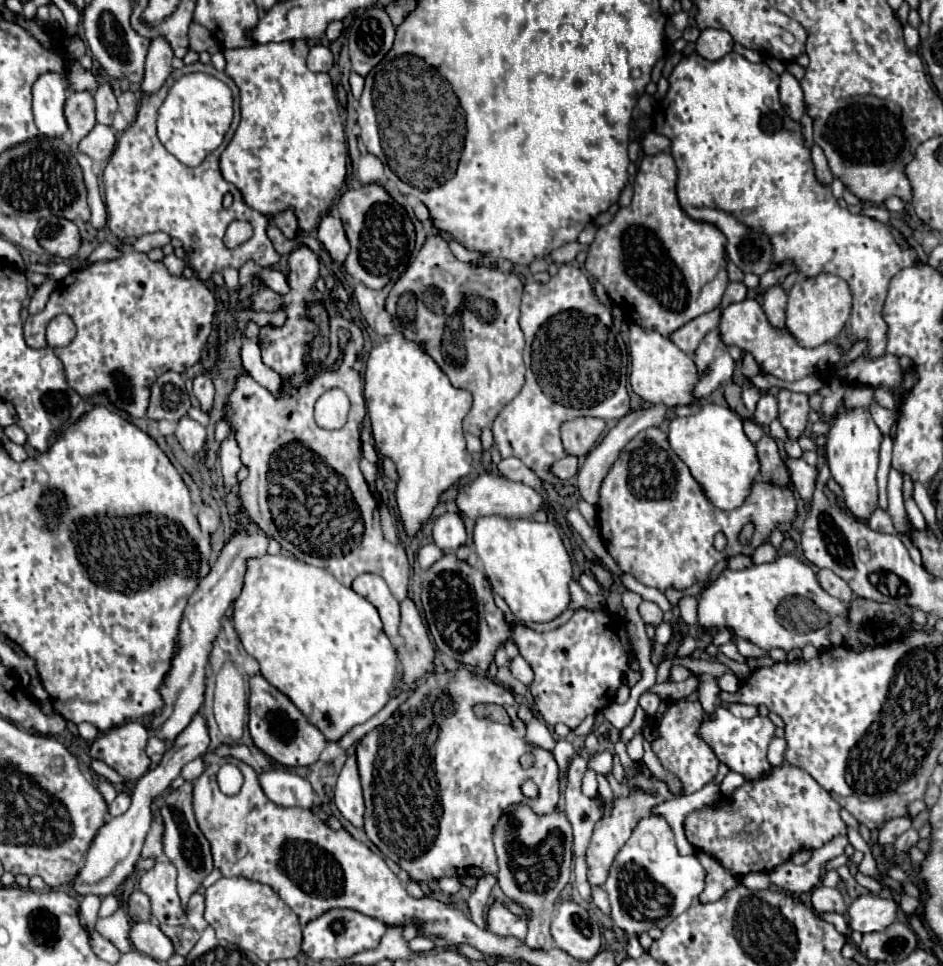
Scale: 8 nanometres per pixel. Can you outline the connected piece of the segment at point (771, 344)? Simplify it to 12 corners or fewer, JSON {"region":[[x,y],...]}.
{"region":[[753,298],[721,308],[725,346],[751,352],[765,374],[827,372],[841,348],[807,350],[769,324]]}

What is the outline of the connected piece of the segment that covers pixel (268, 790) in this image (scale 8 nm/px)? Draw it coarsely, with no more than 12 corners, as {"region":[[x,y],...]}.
{"region":[[287,770],[259,776],[265,796],[279,806],[313,808],[311,784]]}

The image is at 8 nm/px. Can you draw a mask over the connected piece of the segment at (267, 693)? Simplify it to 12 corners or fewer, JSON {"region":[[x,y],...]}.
{"region":[[261,674],[249,680],[249,732],[283,766],[327,744]]}

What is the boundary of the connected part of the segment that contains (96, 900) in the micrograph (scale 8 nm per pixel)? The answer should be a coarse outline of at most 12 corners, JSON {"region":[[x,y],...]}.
{"region":[[85,894],[81,900],[81,924],[95,930],[101,898]]}

